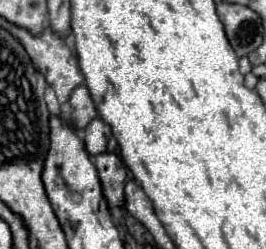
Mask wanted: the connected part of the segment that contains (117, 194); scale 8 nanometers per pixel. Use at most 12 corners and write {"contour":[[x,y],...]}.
{"contour":[[116,153],[94,157],[110,207],[124,203],[126,167]]}

